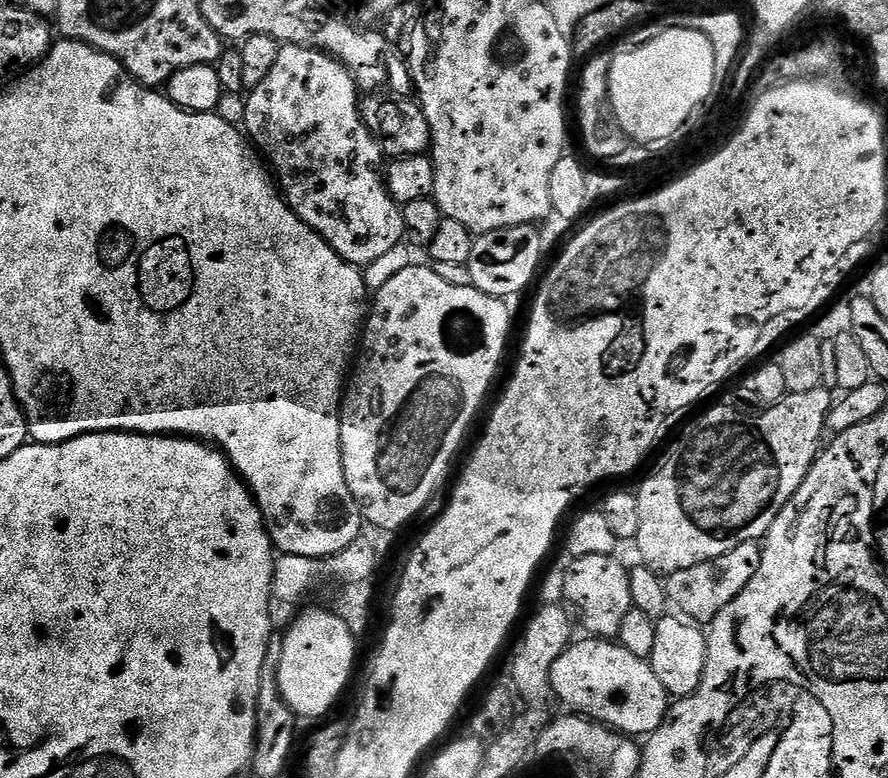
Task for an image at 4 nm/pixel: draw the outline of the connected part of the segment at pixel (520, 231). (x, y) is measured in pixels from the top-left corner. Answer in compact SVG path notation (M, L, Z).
M523 224L522 226L506 226L502 230L490 230L481 232L473 239L470 258L467 262L467 270L472 279L472 287L491 296L509 298L524 292L537 279L536 271L540 268L540 259L544 256L544 240L540 237L541 229L535 224Z

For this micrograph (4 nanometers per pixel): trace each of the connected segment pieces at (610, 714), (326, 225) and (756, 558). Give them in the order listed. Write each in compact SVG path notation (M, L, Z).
M599 638L584 639L588 640L577 639L569 644L567 650L558 658L558 662L554 662L552 690L555 699L560 699L568 707L565 709L632 738L644 738L658 730L658 726L662 726L664 715L668 713L670 697L662 682L658 682L658 674L654 674L651 663L630 654L630 650L623 648L619 642Z
M283 45L270 74L247 93L242 128L270 165L294 214L313 228L346 263L367 266L377 262L382 254L389 253L405 239L404 213L388 192L384 149L364 125L362 96L355 78L335 57L317 48Z
M742 542L742 546L734 546L734 550L730 550L730 554L722 554L722 558L690 566L690 570L678 570L666 580L669 605L689 621L711 622L726 605L738 598L738 594L742 594L750 578L758 574L758 566L762 566L761 545L757 542Z

